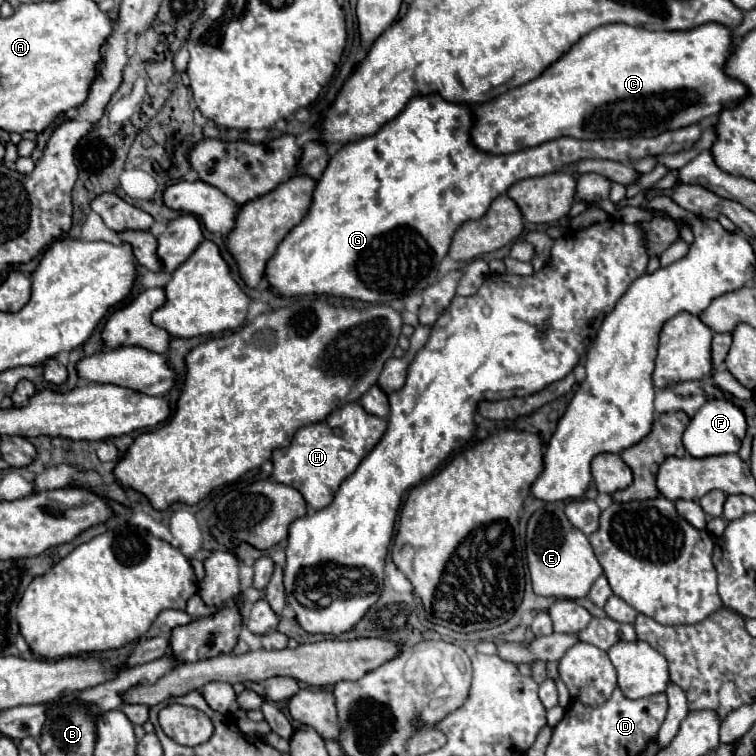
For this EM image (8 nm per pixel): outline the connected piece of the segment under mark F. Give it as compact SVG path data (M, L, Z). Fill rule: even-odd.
M713 399L707 401L693 417L689 427L683 433L683 445L691 457L709 457L709 455L723 455L723 453L737 453L741 441L745 439L745 413L729 399Z

